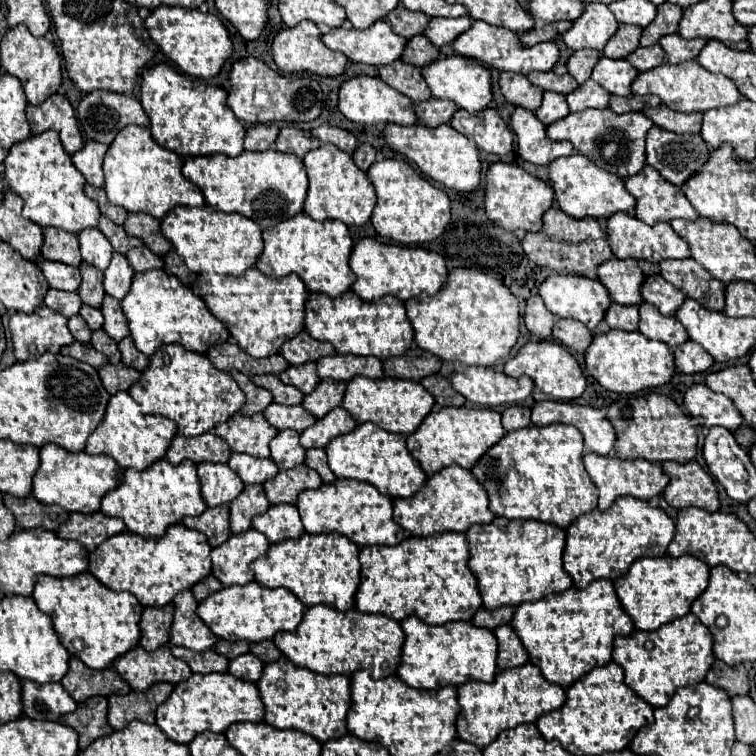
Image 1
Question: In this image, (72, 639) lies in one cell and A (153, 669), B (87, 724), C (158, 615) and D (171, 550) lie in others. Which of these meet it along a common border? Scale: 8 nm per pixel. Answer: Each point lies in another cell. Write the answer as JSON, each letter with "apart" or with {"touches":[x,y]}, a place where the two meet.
{"A":{"touches":[123,654]},"B":"apart","C":{"touches":[139,626]},"D":{"touches":[115,590]}}

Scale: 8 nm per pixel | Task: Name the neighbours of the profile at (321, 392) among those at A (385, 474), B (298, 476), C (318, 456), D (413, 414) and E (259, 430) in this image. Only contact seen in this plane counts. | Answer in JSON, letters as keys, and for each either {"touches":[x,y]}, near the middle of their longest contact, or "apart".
{"A":"apart","B":"apart","C":"apart","D":{"touches":[343,394]},"E":"apart"}

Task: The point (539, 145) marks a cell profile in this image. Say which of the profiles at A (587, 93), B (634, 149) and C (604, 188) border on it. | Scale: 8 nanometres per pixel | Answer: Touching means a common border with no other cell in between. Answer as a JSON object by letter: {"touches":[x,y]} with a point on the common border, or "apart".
{"A":"apart","B":{"touches":[559,140]},"C":{"touches":[561,157]}}

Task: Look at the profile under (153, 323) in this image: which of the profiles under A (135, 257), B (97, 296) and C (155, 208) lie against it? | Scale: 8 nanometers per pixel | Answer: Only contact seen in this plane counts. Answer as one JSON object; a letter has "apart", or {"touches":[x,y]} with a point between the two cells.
{"A":{"touches":[149,270]},"B":"apart","C":"apart"}

